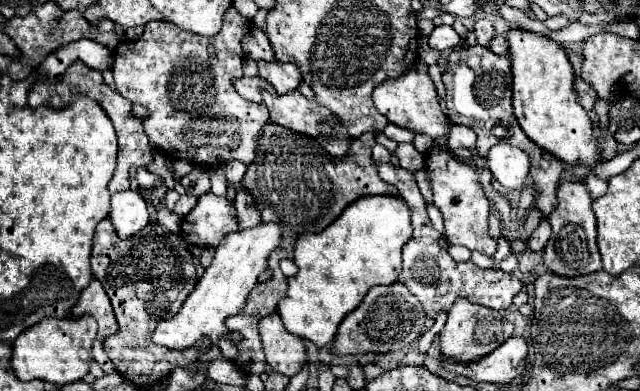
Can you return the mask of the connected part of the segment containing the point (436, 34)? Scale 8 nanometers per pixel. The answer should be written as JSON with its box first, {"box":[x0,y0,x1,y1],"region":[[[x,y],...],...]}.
{"box":[429,26,461,52],"region":[[[437,26],[431,36],[429,36],[429,46],[443,52],[443,50],[453,50],[461,42],[459,34],[451,26]]]}

